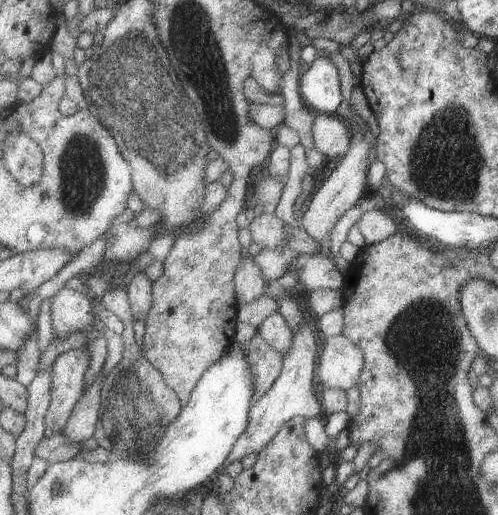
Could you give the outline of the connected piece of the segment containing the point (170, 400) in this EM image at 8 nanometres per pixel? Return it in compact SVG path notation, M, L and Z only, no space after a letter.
M118 284L107 291L99 304L108 312L119 315L125 329L122 333L126 351L123 360L117 368L107 376L102 388L103 404L101 405L101 420L96 431L100 445L113 451L121 459L131 458L131 461L147 461L149 455L155 453L157 445L165 439L171 423L181 415L185 405L179 395L167 383L166 378L144 356L141 345L135 339L133 329L133 312L128 298L128 285Z

